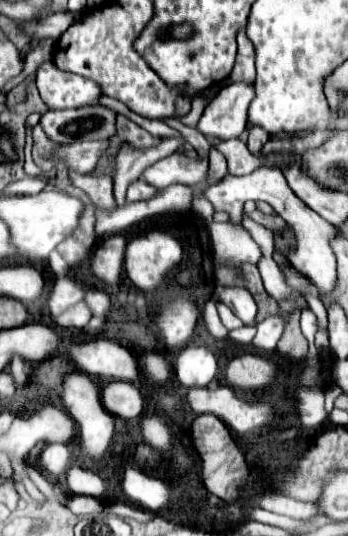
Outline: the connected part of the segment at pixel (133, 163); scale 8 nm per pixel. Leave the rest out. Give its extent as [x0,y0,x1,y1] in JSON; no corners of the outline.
[113,137,185,205]

